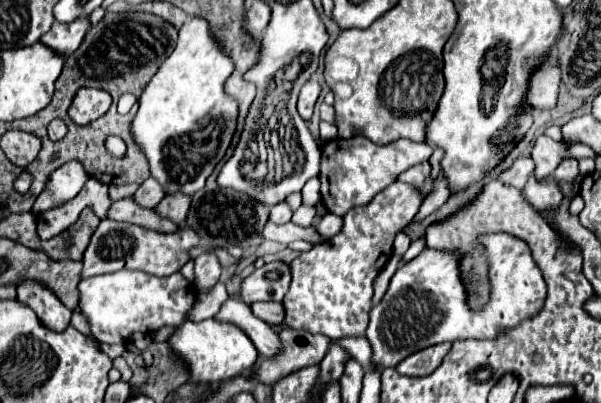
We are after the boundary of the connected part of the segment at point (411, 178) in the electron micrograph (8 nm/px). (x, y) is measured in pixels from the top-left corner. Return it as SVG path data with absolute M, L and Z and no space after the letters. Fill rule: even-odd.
M421 162L409 170L405 170L403 174L399 174L399 180L401 182L407 182L407 184L413 184L415 188L419 188L421 192L429 194L431 190L431 180L429 180L429 172L431 172L431 166L429 162Z

